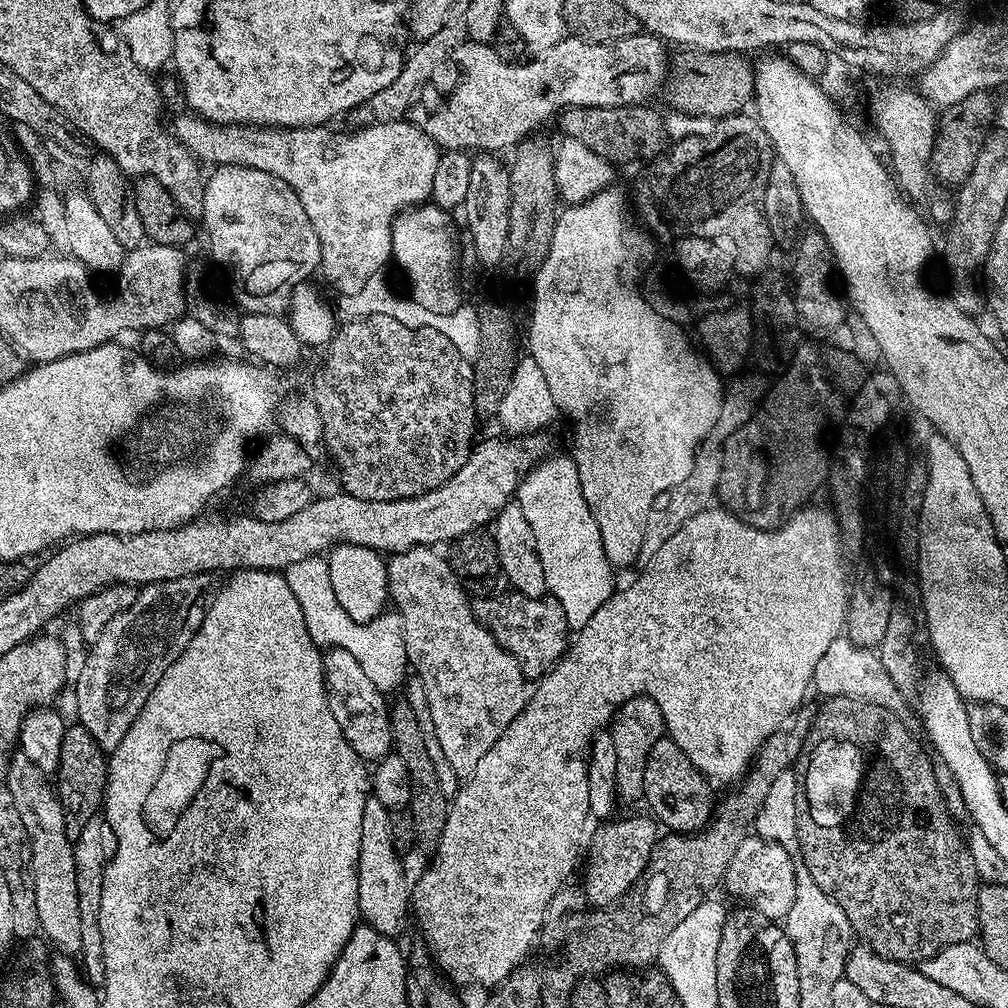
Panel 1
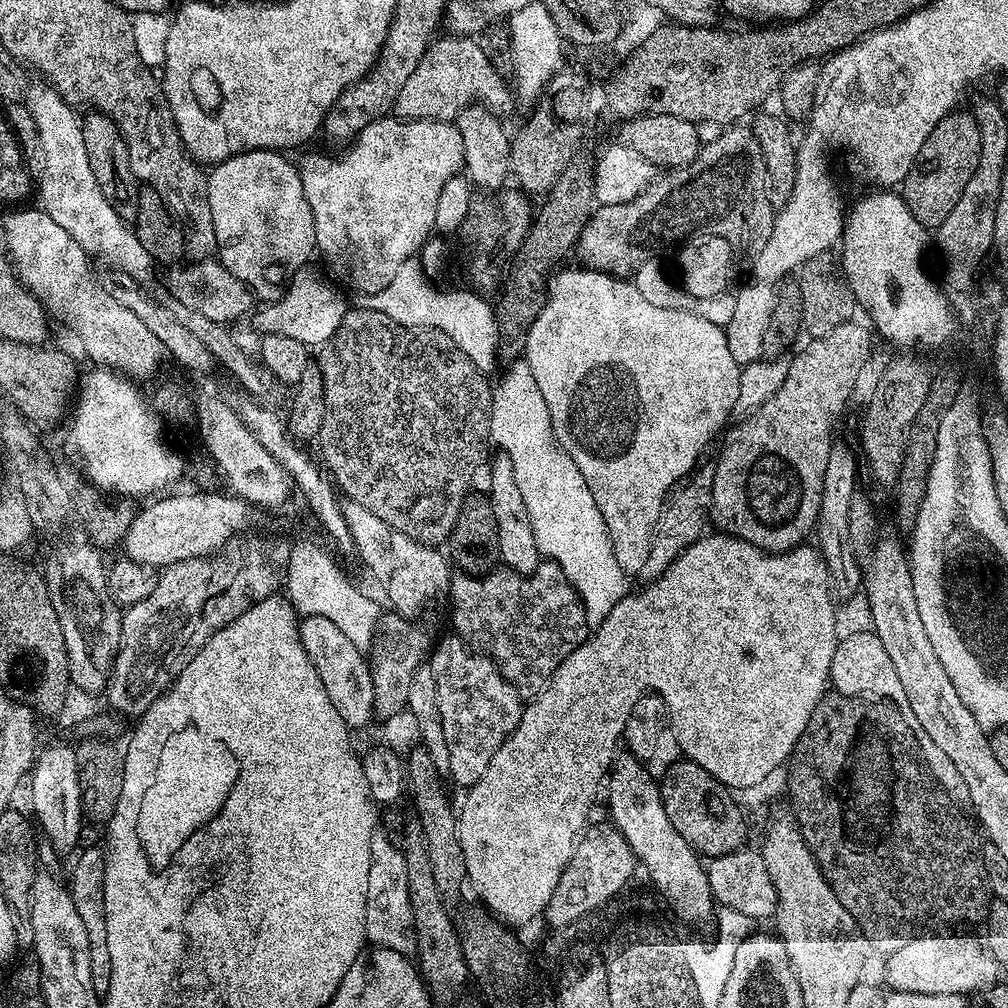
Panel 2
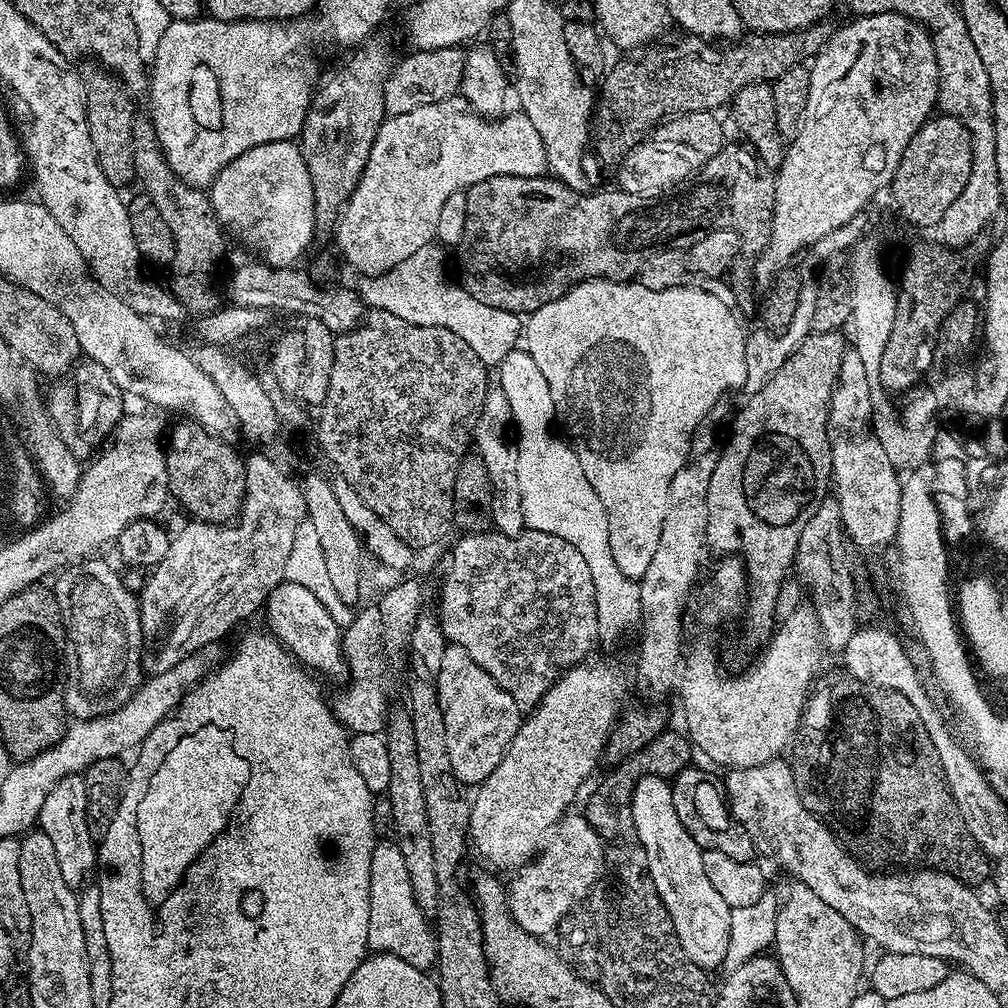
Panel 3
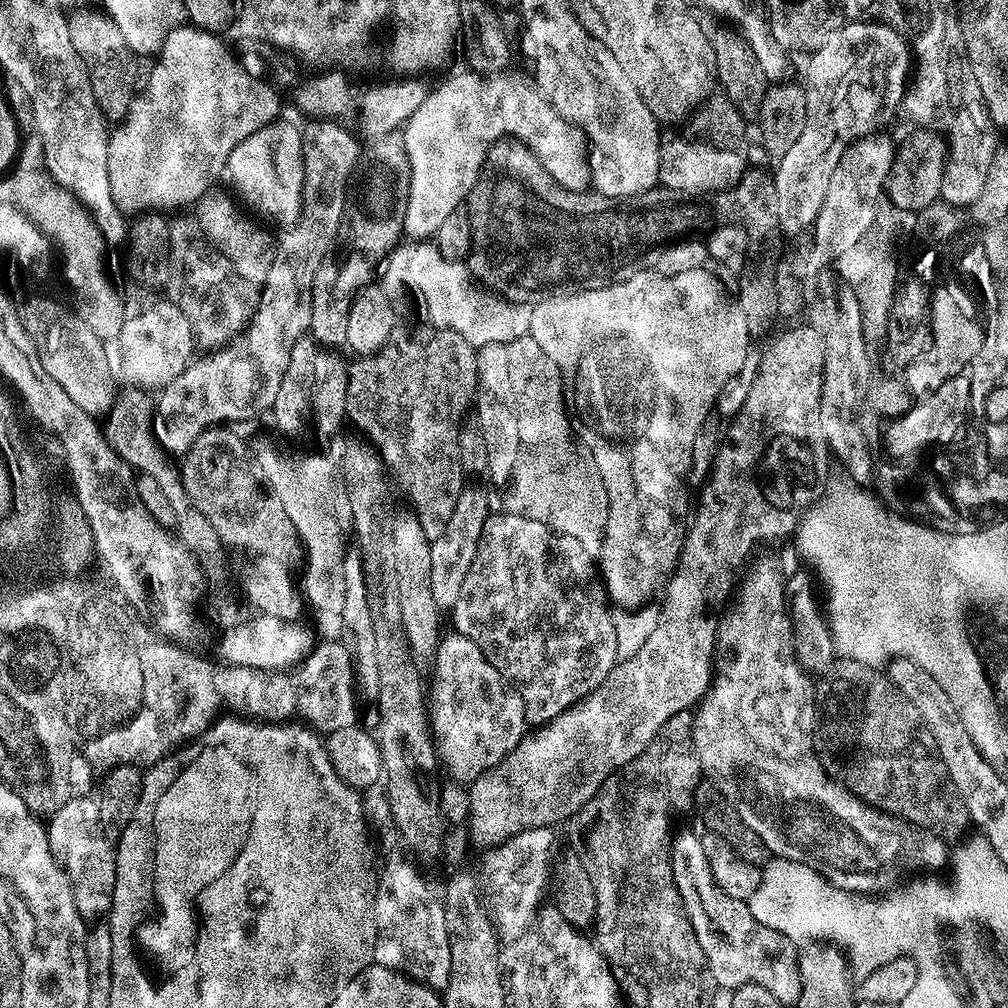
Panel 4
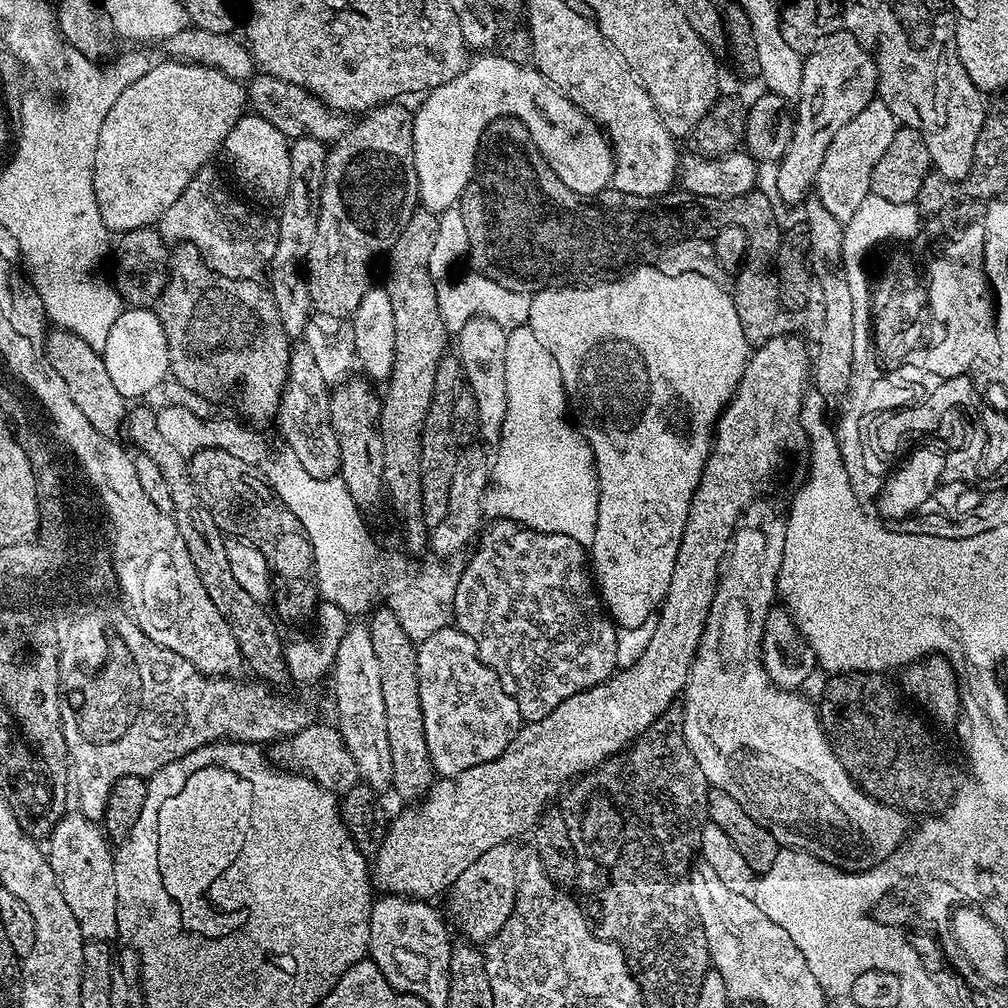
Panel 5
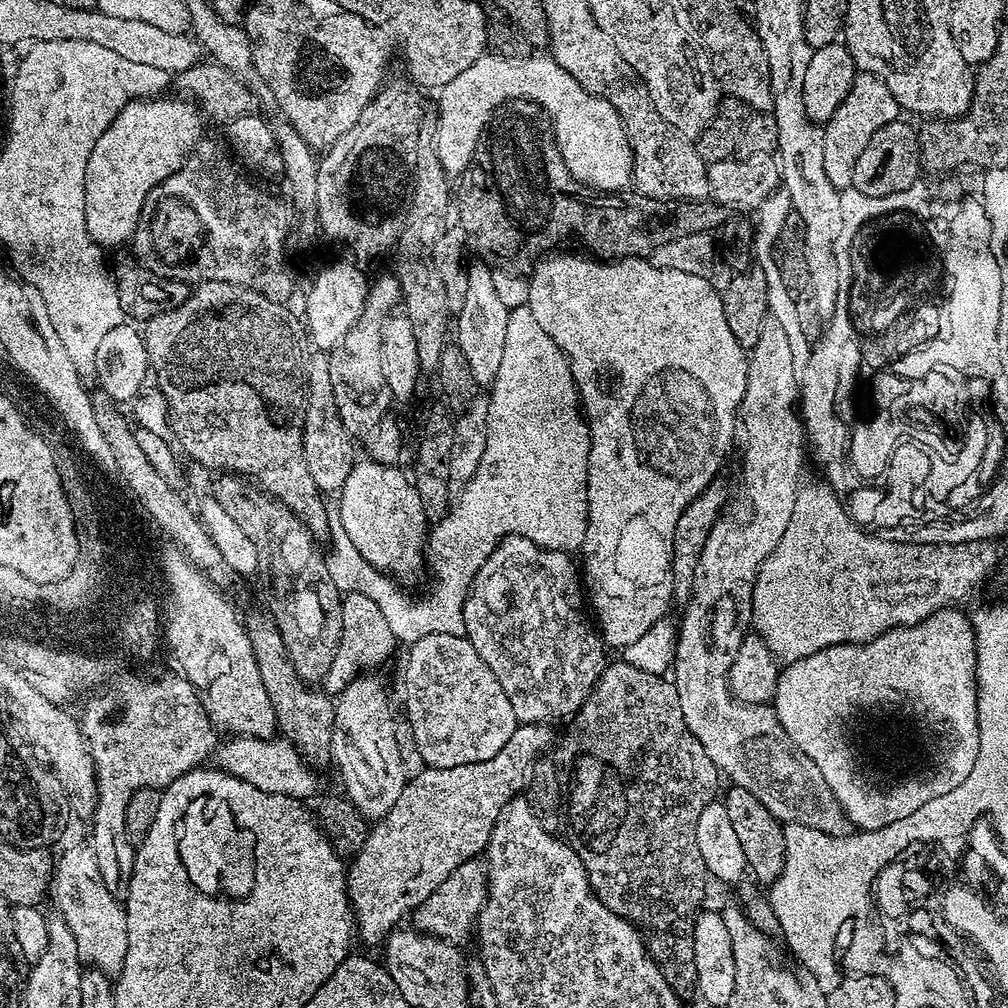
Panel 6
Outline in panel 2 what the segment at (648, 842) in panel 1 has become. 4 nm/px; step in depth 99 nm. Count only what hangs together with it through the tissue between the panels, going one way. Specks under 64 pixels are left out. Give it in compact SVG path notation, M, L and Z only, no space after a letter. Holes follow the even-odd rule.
M608 822L598 825L597 828L591 828L589 827L577 839L575 847L578 854L572 860L563 884L560 884L559 891L552 899L549 916L556 921L556 924L572 920L573 916L579 916L580 912L596 904L596 901L604 900L609 892L614 892L624 883L628 872L637 867L637 858L619 829Z

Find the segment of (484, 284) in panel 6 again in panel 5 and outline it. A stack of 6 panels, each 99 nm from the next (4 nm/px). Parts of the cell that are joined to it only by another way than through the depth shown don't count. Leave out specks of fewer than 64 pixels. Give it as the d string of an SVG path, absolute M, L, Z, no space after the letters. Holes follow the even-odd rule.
M472 316L461 323L458 335L460 337L457 340L455 337L454 340L454 348L456 344L456 351L454 352L459 359L463 379L468 379L467 391L472 393L478 406L477 426L479 435L481 437L492 436L492 438L498 438L502 434L502 426L508 409L508 403L506 402L506 342L508 341L508 332L502 326L498 326L498 322L494 322L490 318Z

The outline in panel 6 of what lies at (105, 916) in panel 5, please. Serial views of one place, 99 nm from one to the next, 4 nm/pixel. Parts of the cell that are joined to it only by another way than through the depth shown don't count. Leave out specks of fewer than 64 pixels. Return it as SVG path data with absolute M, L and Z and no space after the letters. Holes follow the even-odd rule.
M87 843L76 844L65 850L54 864L50 896L56 899L58 915L70 926L74 943L78 946L81 965L102 970L105 976L115 977L126 962L126 914L124 904L106 890L102 874L98 870L98 858L94 858Z

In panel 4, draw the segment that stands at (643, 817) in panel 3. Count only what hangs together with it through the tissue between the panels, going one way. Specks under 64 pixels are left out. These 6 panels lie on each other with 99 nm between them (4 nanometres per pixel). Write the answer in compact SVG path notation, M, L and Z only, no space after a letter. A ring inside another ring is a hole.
M680 832L670 840L672 882L684 905L684 913L696 935L700 953L704 955L706 972L727 990L743 984L760 986L768 990L777 1005L799 1005L800 966L790 944L777 932L764 928L750 914L747 903L725 894L712 880L710 862L706 862L704 841L692 832Z

